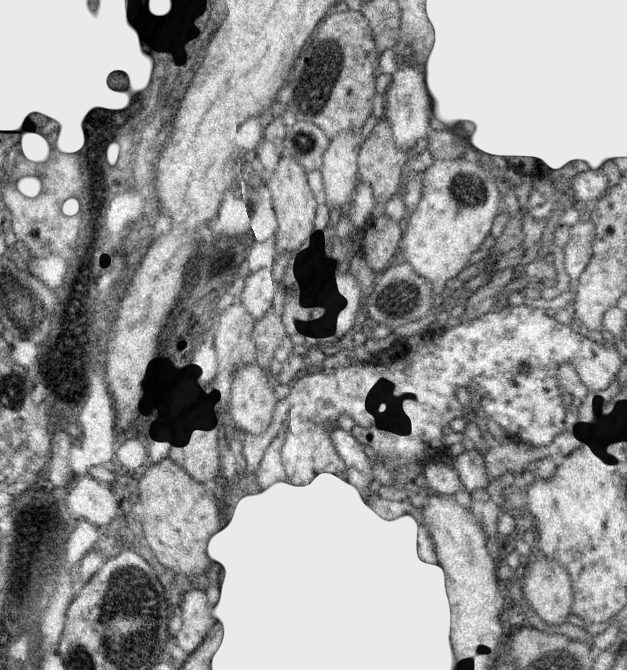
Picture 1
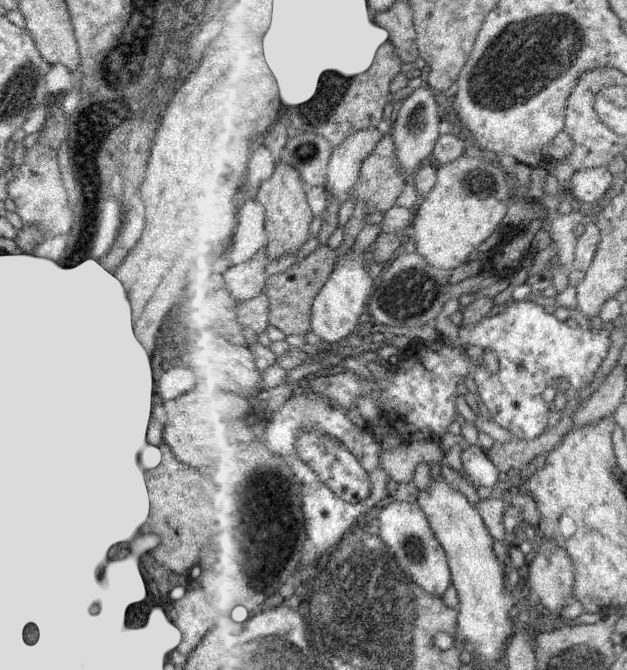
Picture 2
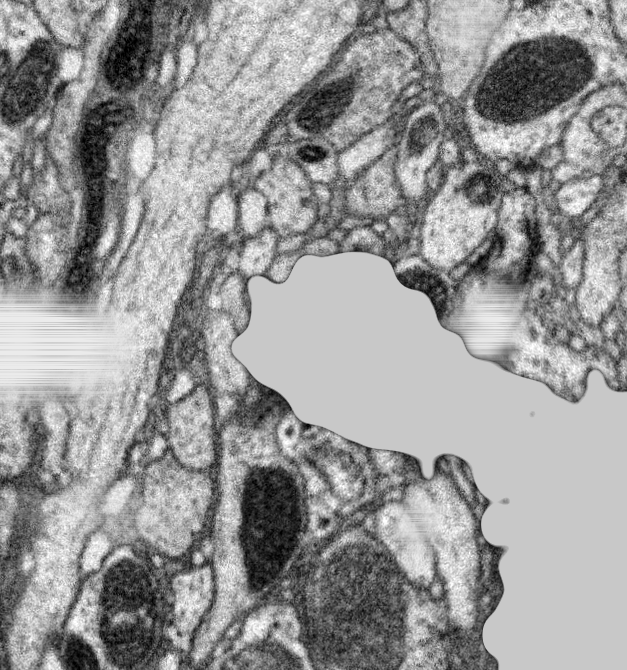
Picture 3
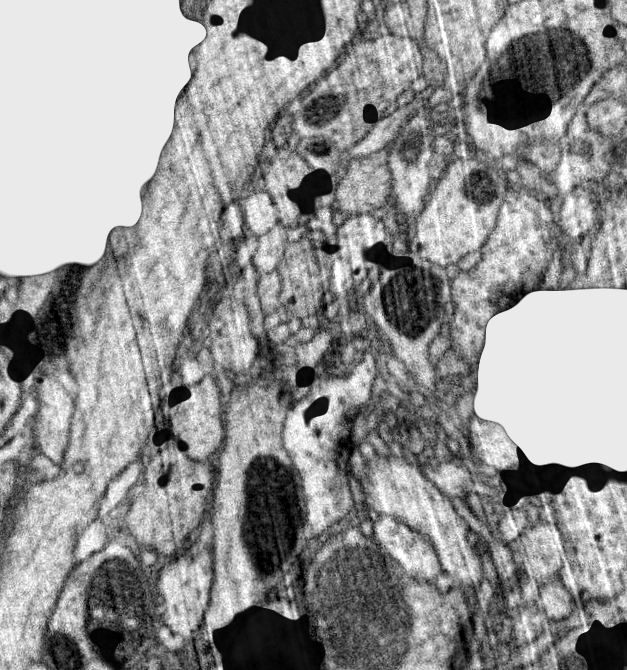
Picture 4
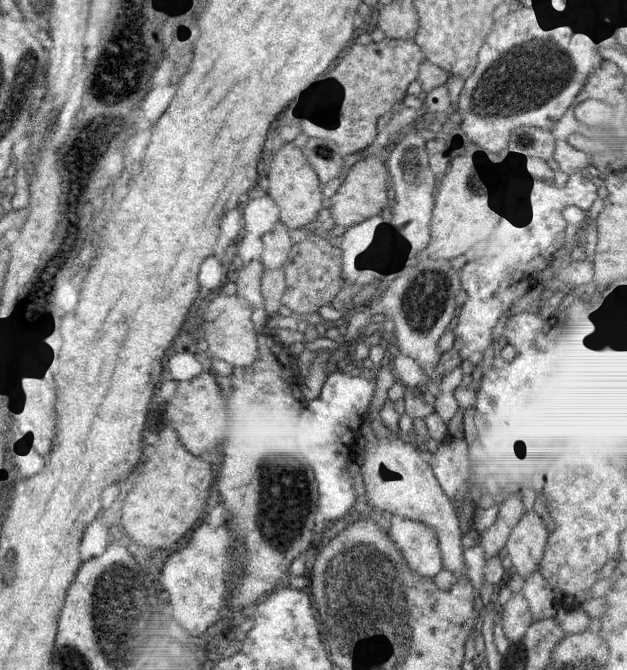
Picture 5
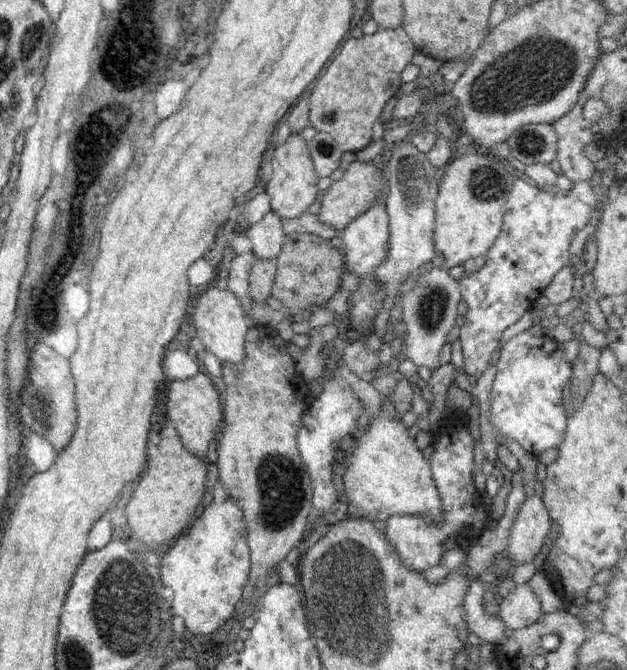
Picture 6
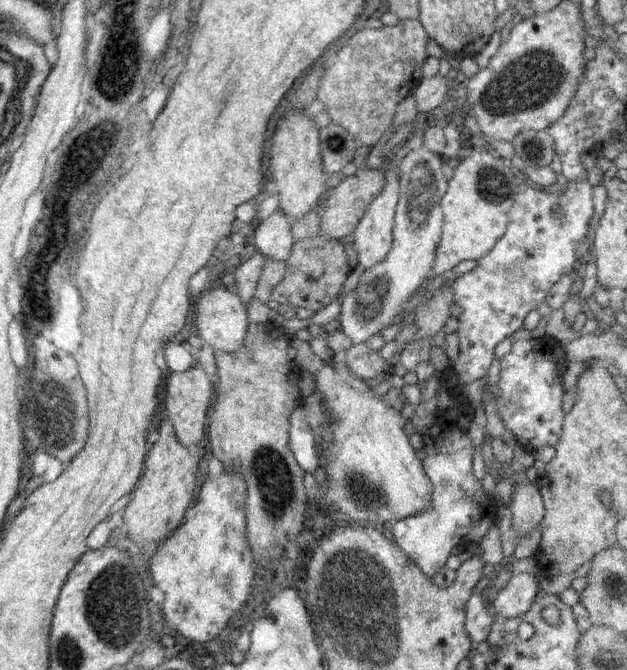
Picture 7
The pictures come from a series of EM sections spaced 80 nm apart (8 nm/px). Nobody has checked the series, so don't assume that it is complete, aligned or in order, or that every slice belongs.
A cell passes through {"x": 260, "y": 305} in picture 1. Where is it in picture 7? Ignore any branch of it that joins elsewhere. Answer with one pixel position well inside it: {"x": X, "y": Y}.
{"x": 273, "y": 240}

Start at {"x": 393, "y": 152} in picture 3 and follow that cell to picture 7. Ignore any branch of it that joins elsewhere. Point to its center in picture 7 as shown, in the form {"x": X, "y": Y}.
{"x": 346, "y": 204}

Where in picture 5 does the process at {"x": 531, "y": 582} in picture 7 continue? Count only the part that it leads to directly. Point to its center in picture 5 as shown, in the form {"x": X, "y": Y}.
{"x": 517, "y": 619}

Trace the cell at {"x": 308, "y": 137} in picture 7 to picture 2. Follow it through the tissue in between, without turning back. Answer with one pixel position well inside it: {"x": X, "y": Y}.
{"x": 287, "y": 221}

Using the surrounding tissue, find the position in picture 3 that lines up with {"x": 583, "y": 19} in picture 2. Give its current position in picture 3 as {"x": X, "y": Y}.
{"x": 589, "y": 43}

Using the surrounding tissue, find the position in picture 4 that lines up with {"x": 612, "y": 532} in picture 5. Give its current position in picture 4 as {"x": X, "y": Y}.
{"x": 626, "y": 533}

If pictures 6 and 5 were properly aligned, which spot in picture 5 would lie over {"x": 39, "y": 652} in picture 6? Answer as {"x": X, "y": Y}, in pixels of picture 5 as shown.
{"x": 36, "y": 656}

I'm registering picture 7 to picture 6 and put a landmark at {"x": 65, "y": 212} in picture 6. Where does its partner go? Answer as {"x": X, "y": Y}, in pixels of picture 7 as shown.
{"x": 50, "y": 206}

